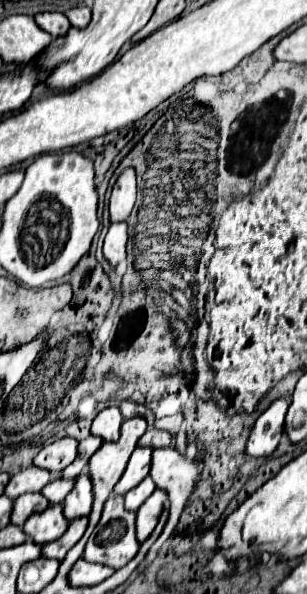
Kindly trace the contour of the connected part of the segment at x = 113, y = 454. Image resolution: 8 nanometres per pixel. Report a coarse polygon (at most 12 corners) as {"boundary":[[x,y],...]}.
{"boundary":[[142,416],[124,420],[118,442],[104,442],[90,458],[94,506],[100,516],[138,438]]}

